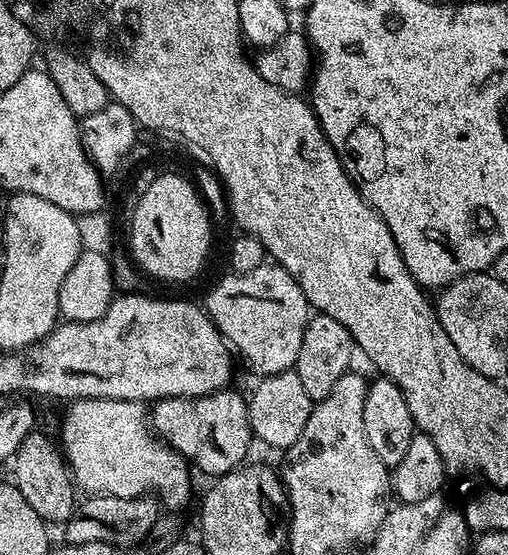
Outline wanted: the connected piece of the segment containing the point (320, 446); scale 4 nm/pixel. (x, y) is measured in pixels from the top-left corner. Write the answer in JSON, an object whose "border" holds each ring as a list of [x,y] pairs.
{"border":[[[349,371],[334,383],[334,391],[326,395],[326,399],[315,402],[310,419],[306,419],[306,427],[302,435],[286,451],[289,465],[282,469],[282,480],[288,495],[289,504],[296,509],[296,523],[314,523],[314,531],[338,531],[342,525],[356,527],[380,526],[386,512],[384,496],[390,493],[390,469],[374,455],[374,447],[370,447],[364,422],[364,408],[369,382],[363,381],[355,371]]]}

